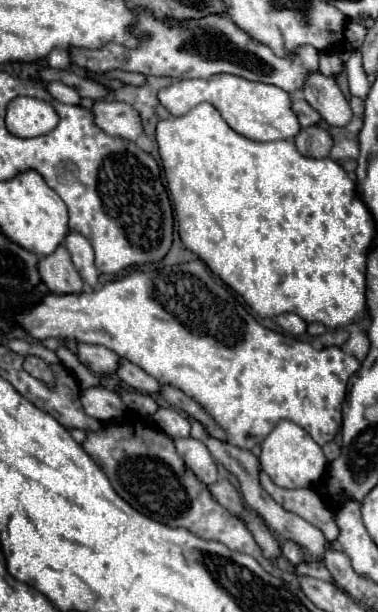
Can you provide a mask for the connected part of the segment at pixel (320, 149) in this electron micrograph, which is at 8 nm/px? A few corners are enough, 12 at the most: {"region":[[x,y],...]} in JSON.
{"region":[[314,125],[294,139],[306,157],[328,157],[332,137]]}

